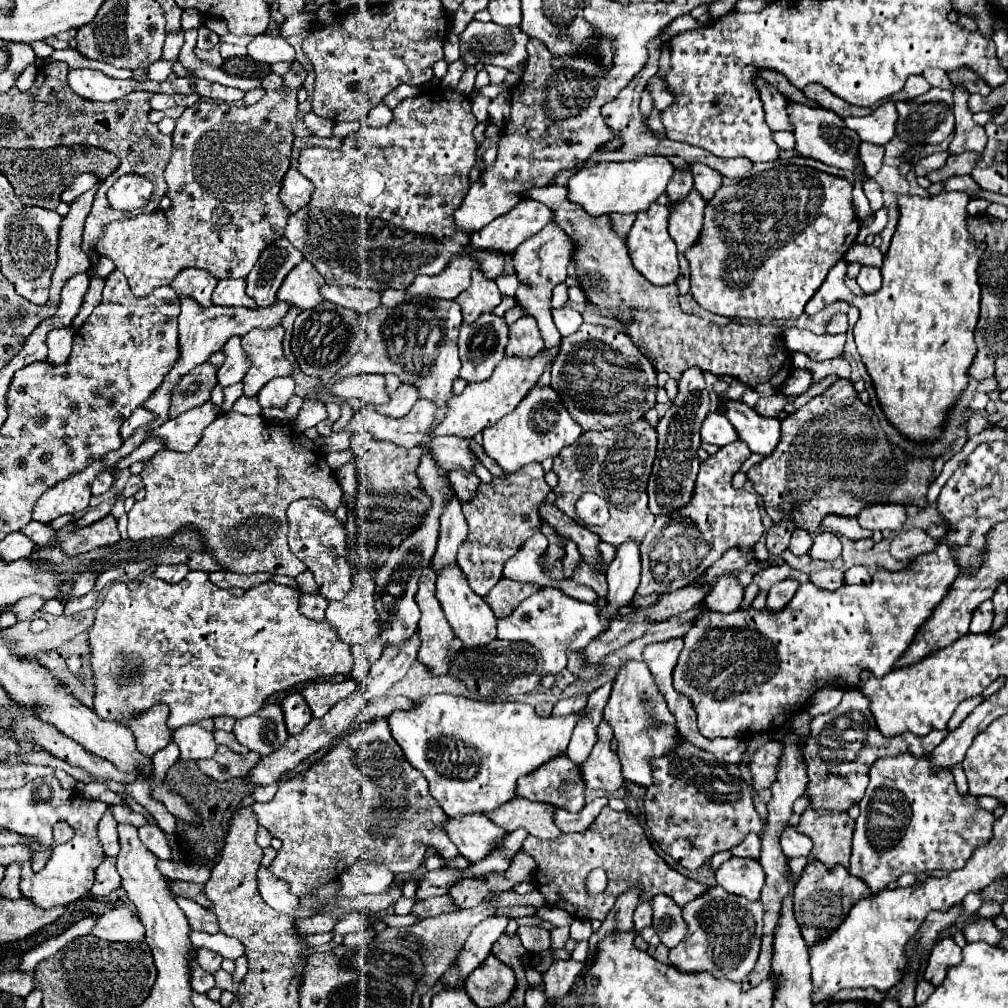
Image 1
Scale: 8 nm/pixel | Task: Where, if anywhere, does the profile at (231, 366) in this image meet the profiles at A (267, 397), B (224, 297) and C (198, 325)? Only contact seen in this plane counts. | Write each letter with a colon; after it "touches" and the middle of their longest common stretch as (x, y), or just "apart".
A: apart
B: apart
C: touches (229, 338)

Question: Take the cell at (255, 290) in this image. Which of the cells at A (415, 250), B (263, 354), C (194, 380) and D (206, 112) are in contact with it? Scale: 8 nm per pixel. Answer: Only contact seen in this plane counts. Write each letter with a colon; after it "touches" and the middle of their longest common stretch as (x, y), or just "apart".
A: touches (293, 246)
B: apart
C: apart
D: touches (260, 253)

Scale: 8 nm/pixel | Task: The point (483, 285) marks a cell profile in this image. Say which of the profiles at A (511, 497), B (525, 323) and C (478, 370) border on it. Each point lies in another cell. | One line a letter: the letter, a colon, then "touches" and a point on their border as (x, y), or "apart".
A: apart
B: apart
C: touches (477, 318)

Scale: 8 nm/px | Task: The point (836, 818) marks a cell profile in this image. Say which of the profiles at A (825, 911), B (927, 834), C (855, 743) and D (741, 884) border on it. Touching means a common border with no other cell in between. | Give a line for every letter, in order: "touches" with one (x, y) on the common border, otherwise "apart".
A: touches (827, 866)
B: touches (851, 844)
C: touches (828, 809)
D: apart

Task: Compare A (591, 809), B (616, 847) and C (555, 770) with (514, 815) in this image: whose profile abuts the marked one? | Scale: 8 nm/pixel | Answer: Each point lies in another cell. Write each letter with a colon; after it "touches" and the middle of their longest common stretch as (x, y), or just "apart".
A: touches (553, 821)
B: touches (545, 839)
C: touches (534, 800)

